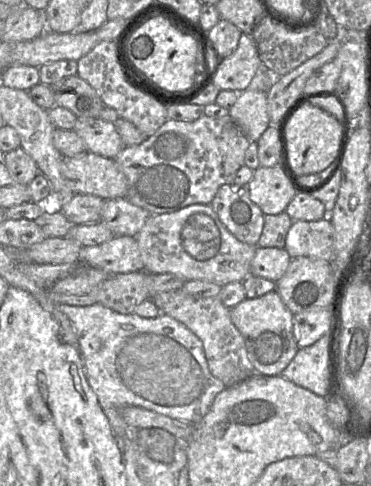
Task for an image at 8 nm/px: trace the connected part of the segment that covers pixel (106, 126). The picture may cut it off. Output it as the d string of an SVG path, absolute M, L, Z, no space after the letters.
M77 118L73 131L81 137L89 152L114 159L124 148L112 122L100 118Z

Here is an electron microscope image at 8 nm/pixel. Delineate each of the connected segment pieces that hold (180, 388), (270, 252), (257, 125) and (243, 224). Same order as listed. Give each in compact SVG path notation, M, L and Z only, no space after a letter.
M97 303L85 307L61 304L58 308L75 330L85 377L116 437L131 433L121 415L124 407L140 407L198 424L210 411L216 396L226 388L211 374L200 339L168 315L161 313L155 318L123 315Z
M257 247L250 266L250 275L277 282L286 273L291 257L285 248Z
M247 88L238 93L236 102L229 109L229 116L251 142L257 142L270 126L266 92Z
M222 185L210 205L232 235L241 242L257 245L265 215L250 199L247 186Z

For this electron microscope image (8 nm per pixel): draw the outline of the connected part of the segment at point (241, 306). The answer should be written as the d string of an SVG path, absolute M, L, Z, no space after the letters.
M276 290L259 298L245 298L230 309L232 323L245 340L248 358L255 376L278 376L291 363L300 349L294 337L294 314Z

